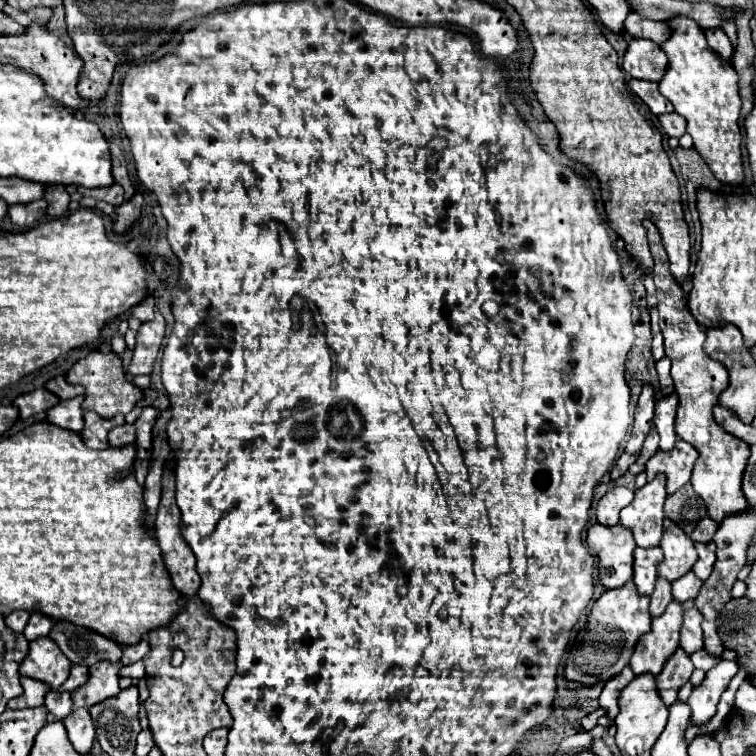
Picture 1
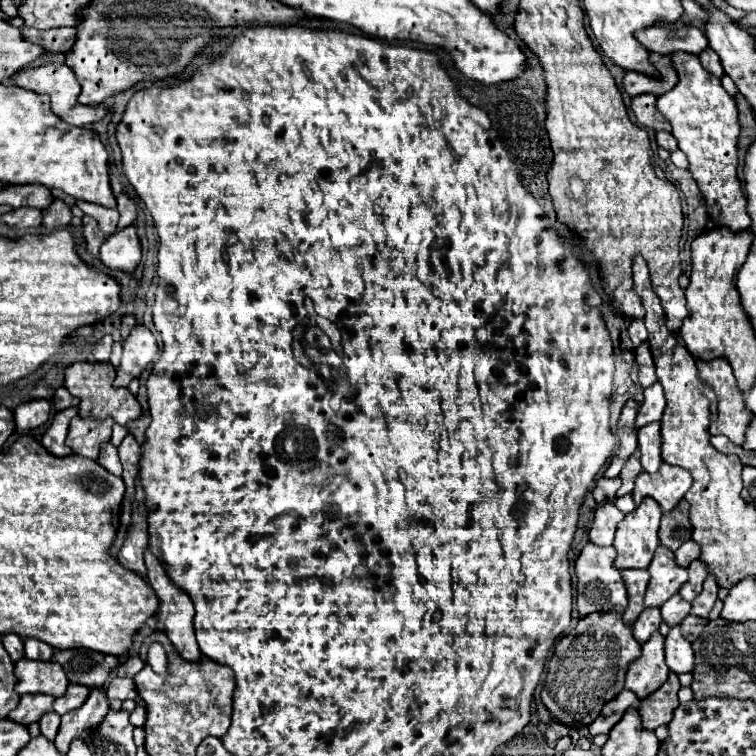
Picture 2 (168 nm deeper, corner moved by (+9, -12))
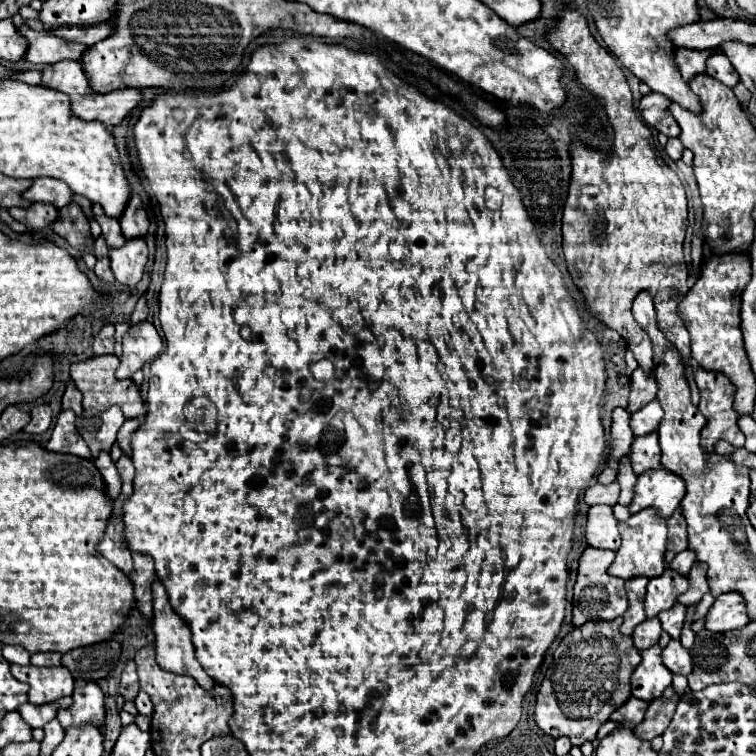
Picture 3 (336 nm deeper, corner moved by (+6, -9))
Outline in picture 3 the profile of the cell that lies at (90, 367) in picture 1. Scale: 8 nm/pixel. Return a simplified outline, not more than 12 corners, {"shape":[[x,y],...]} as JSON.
{"shape":[[115,355],[71,365],[83,409],[117,405],[127,419],[145,403],[131,379],[115,377]]}

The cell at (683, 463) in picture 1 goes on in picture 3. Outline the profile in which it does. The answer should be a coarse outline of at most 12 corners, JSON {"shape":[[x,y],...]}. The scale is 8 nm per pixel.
{"shape":[[667,469],[645,471],[631,511],[657,507],[669,519],[685,497],[685,481]]}

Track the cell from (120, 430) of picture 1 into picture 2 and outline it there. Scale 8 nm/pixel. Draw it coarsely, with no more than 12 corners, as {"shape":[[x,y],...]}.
{"shape":[[108,442],[100,448],[98,464],[120,476],[122,464],[116,448]]}

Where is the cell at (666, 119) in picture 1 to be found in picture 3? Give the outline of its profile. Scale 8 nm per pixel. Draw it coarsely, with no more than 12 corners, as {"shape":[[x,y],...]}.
{"shape":[[671,137],[665,151],[673,161],[681,157],[683,145],[677,137]]}

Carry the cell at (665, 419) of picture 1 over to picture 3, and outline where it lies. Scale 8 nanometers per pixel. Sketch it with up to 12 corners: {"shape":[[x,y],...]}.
{"shape":[[657,433],[635,437],[631,465],[637,475],[659,469]]}

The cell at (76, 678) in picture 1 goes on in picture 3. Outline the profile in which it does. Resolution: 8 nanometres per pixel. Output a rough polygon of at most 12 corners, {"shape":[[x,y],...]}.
{"shape":[[79,683],[73,705],[59,709],[63,727],[103,725],[105,703],[97,683]]}

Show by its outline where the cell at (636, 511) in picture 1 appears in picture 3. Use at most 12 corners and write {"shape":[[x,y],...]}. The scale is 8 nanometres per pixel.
{"shape":[[655,507],[621,523],[609,573],[657,577],[665,569],[667,523]]}

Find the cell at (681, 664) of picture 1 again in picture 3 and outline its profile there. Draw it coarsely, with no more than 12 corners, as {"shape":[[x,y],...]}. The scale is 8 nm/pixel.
{"shape":[[667,687],[647,707],[635,727],[637,737],[651,741],[667,729],[679,693]]}

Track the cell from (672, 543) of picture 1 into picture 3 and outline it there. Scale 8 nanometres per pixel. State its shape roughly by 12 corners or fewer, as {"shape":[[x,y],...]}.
{"shape":[[665,569],[649,579],[645,613],[657,617],[689,585],[687,575]]}

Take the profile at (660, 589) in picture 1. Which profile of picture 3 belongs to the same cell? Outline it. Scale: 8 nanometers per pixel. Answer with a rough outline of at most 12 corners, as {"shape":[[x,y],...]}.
{"shape":[[645,619],[633,631],[639,651],[655,645],[661,635],[661,621]]}

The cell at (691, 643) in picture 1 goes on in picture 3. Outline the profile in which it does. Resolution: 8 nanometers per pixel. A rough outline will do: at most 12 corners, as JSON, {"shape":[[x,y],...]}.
{"shape":[[679,639],[663,649],[671,673],[689,675],[691,655]]}

